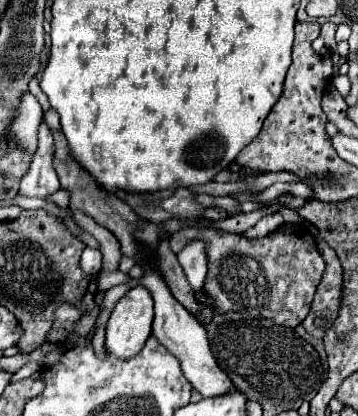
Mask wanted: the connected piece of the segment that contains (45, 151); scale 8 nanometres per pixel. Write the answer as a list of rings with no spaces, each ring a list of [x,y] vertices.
[[[42,123],[40,127],[40,141],[38,141],[38,151],[36,157],[32,161],[32,169],[28,171],[28,177],[22,177],[22,183],[28,183],[28,191],[20,191],[20,197],[40,197],[40,199],[48,199],[50,195],[54,195],[60,189],[60,181],[56,177],[56,171],[52,167],[52,133],[48,129],[46,123]]]

